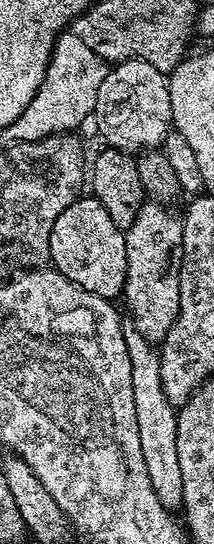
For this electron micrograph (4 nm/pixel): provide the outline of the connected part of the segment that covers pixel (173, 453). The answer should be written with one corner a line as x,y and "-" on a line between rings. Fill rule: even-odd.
135,329
126,330
127,357
131,359
131,390
135,393
135,417
139,420
139,446
143,449
143,462
147,464
147,477
151,477
151,489
155,489
155,497
159,505
170,513
182,510
183,473
179,473
179,449
177,448
177,411
175,405
167,401
167,393
163,393
163,377
161,376
161,357
158,348
148,343

